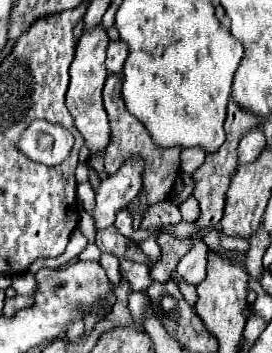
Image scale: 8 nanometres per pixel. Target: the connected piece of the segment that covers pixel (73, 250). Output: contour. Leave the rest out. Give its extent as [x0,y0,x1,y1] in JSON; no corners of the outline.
[29,229,87,273]

